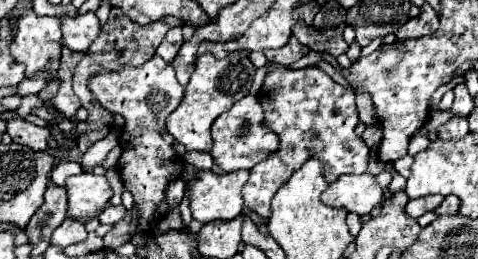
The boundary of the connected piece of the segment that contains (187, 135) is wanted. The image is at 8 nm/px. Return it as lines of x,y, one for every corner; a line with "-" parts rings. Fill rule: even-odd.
210,53
200,55
196,59
196,69
190,77
190,83
186,85
182,103
166,119
168,133
176,137
176,141
180,141
188,151
210,151
212,147
210,127
214,119
250,93
254,73
256,73
256,67
250,63
248,57
230,55
224,59
216,59

